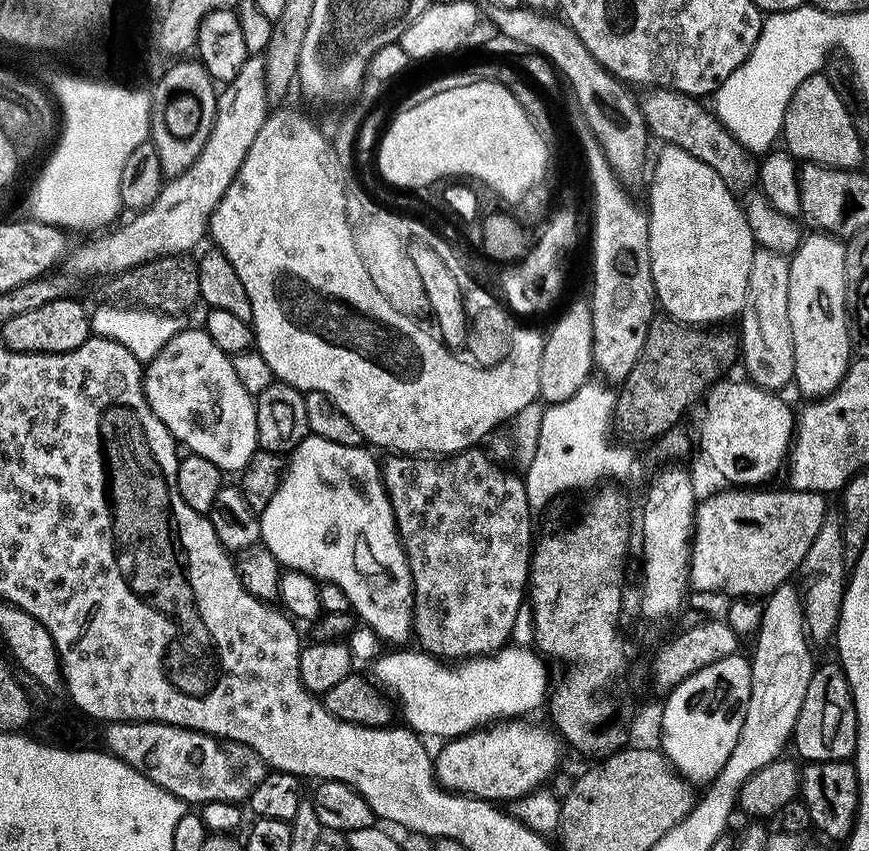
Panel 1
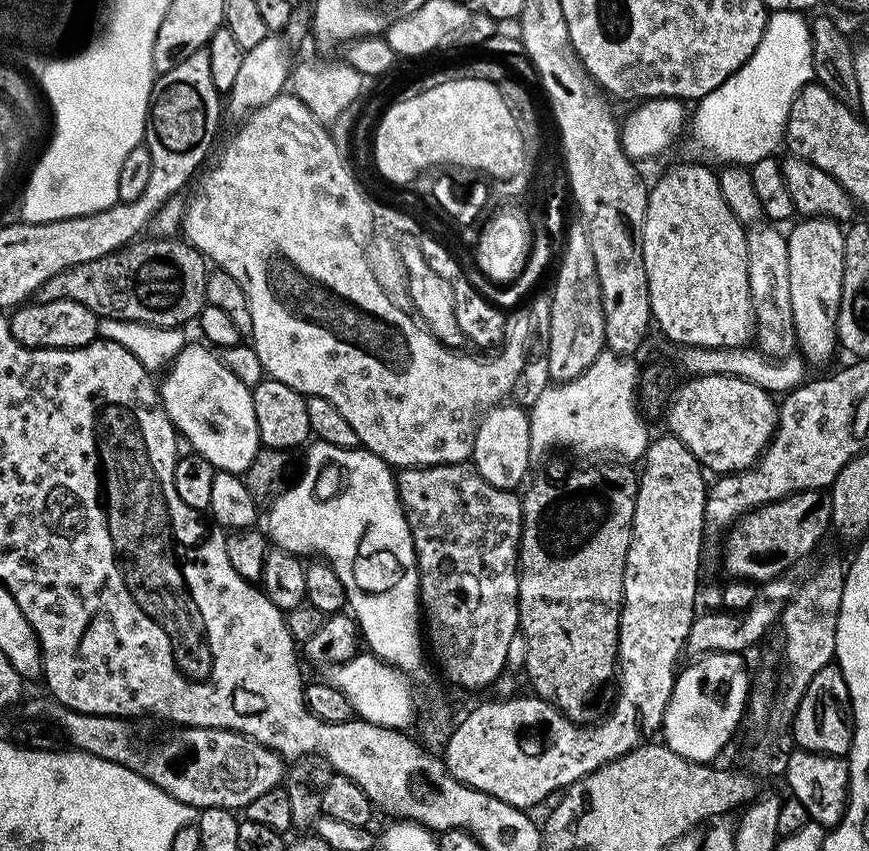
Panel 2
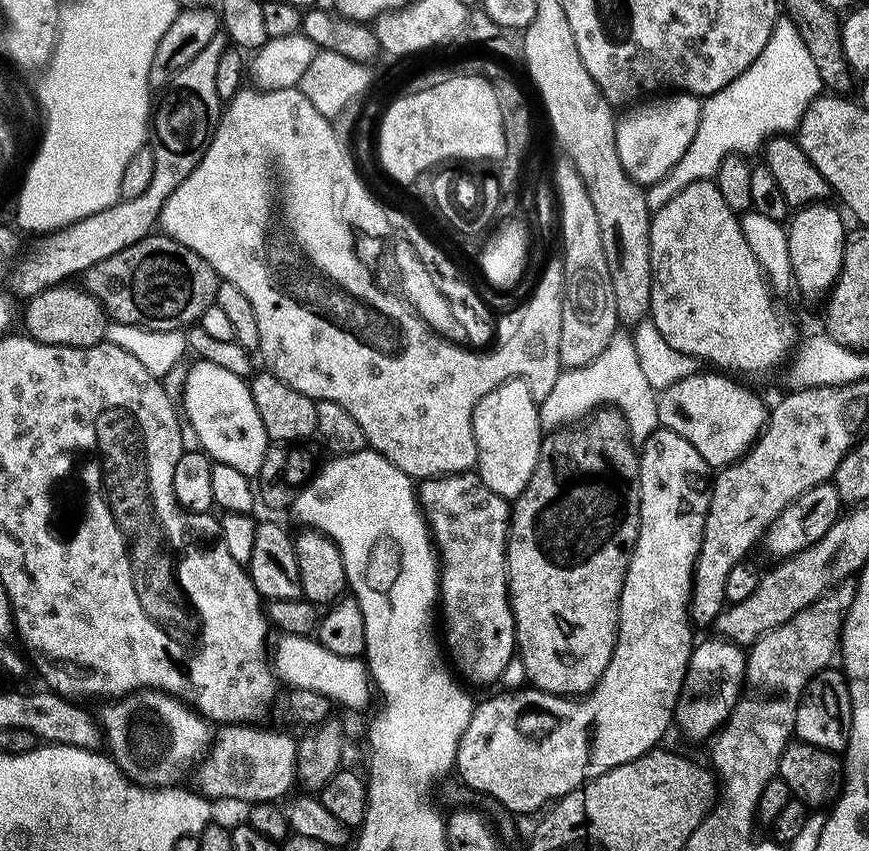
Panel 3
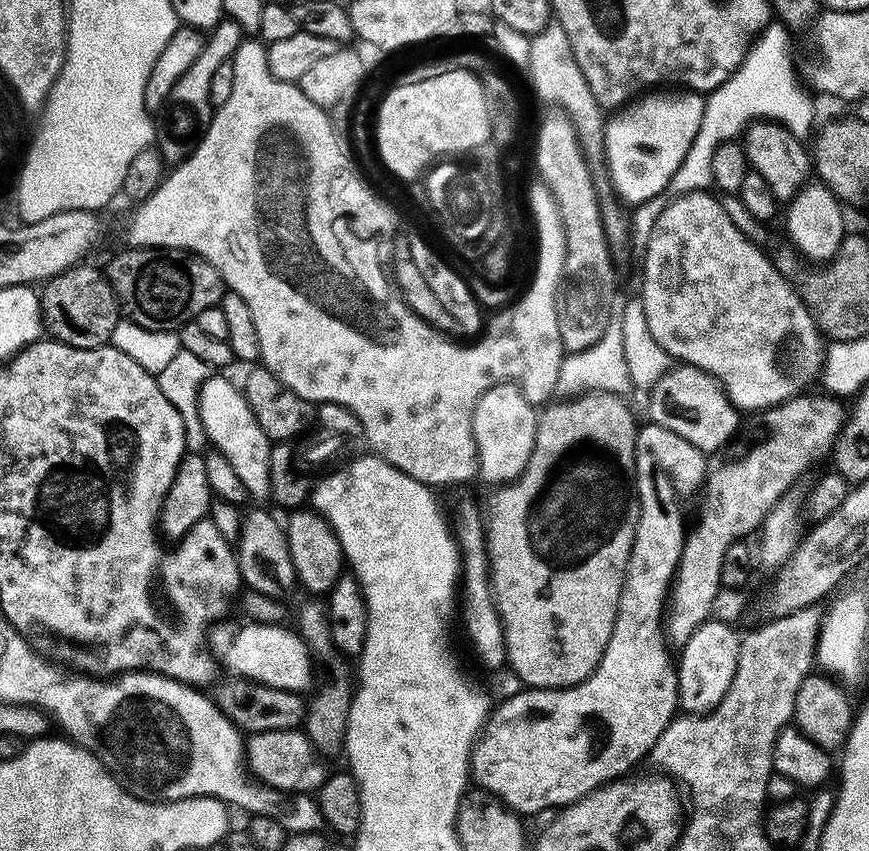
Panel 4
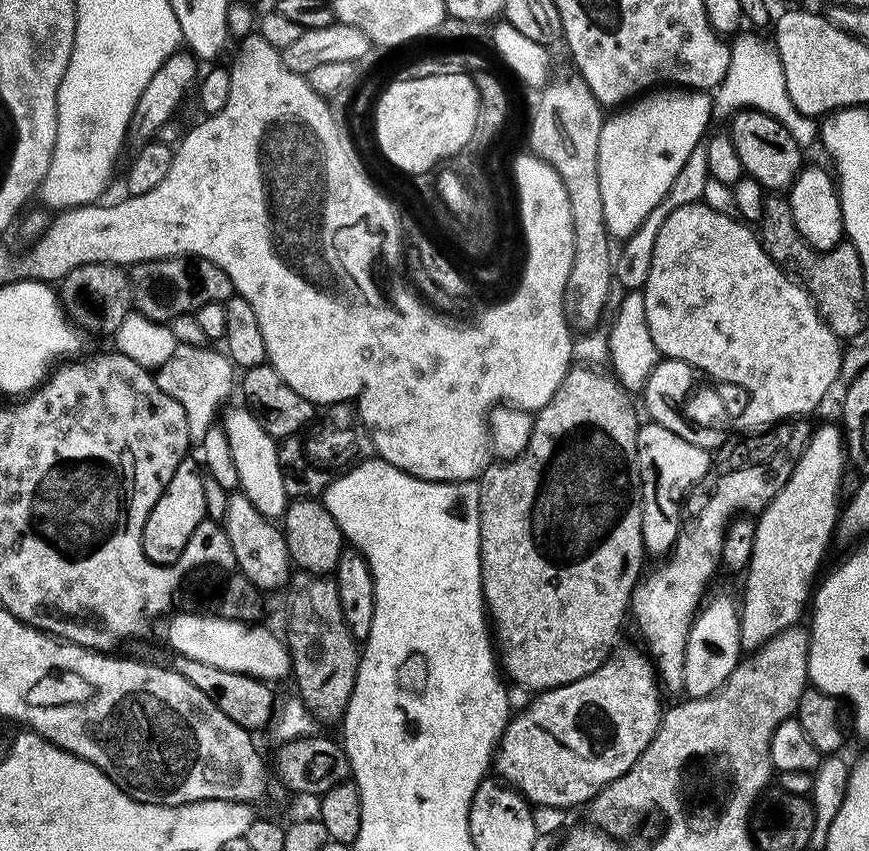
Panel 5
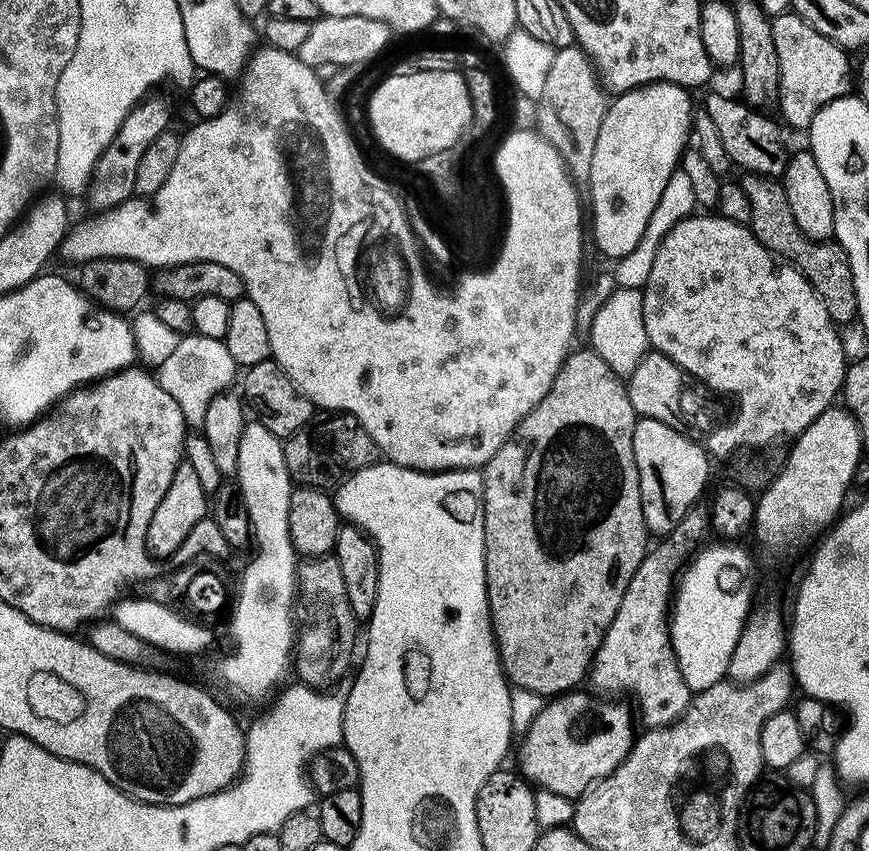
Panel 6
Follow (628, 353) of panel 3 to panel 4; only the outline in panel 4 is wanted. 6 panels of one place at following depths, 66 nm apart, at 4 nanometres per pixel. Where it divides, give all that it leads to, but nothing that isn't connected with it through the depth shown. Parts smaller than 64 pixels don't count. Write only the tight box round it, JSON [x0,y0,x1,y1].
[556,287,632,398]

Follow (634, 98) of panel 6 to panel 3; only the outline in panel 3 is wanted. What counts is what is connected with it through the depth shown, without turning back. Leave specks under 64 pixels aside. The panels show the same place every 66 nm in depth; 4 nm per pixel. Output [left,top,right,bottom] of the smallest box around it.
[616,90,702,186]

